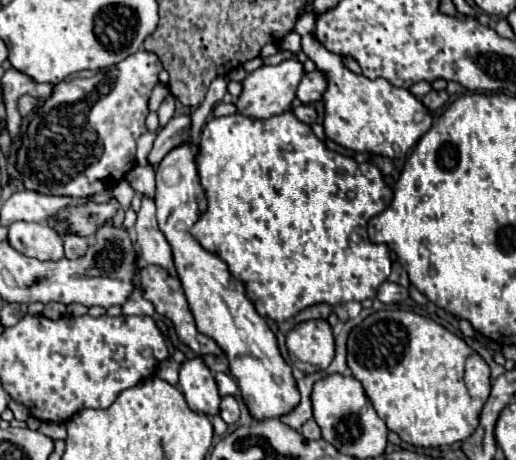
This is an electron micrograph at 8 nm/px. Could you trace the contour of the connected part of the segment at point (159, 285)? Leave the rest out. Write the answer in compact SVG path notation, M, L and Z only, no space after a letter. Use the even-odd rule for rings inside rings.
M156 265L144 267L144 269L140 271L140 277L142 277L144 299L148 299L158 313L162 313L164 317L168 317L168 319L174 323L174 329L176 329L176 333L178 333L178 339L180 339L184 345L188 345L188 347L190 347L194 353L198 353L198 355L206 355L206 353L218 353L218 355L222 355L222 351L218 349L218 345L216 345L210 337L202 335L202 333L196 329L194 317L192 317L192 313L190 313L188 301L186 301L186 297L184 297L184 293L182 293L182 285L180 285L178 279L168 277L166 271L164 271L162 267L156 267Z

